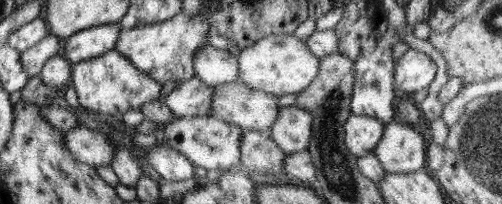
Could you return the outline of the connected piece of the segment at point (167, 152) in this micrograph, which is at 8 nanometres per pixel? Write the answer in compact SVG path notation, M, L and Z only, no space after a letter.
M157 145L147 148L150 165L160 173L161 177L168 181L183 181L195 178L195 165L192 165L186 157L175 148L166 145Z

